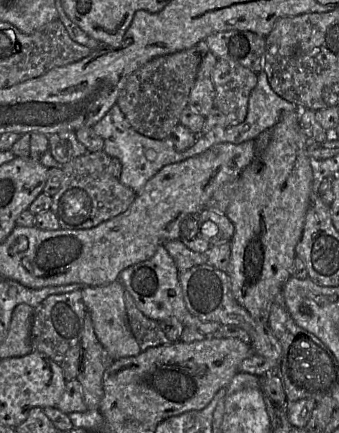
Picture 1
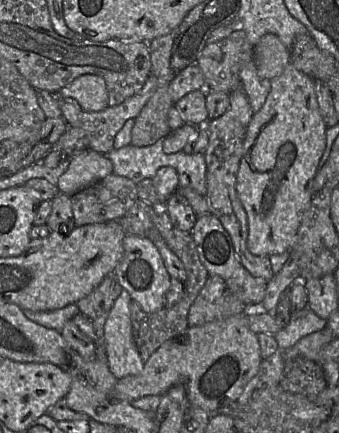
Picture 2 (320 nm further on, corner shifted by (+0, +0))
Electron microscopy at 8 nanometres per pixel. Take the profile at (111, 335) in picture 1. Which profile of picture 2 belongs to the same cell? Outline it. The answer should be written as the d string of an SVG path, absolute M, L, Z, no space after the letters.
M123 289L115 300L104 325L106 362L117 379L139 374L144 361L138 351L131 323L130 294Z

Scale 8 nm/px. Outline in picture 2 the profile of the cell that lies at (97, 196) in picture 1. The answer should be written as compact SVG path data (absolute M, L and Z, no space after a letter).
M111 173L71 196L74 226L120 220L137 199L137 184Z

